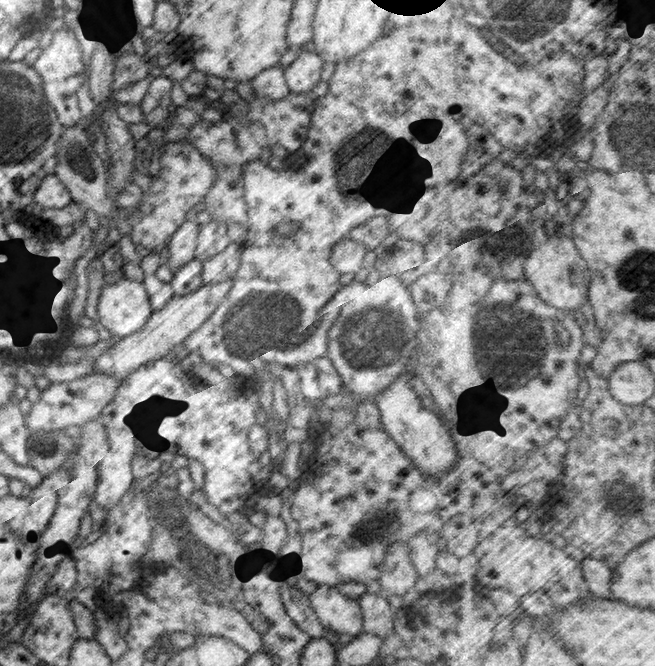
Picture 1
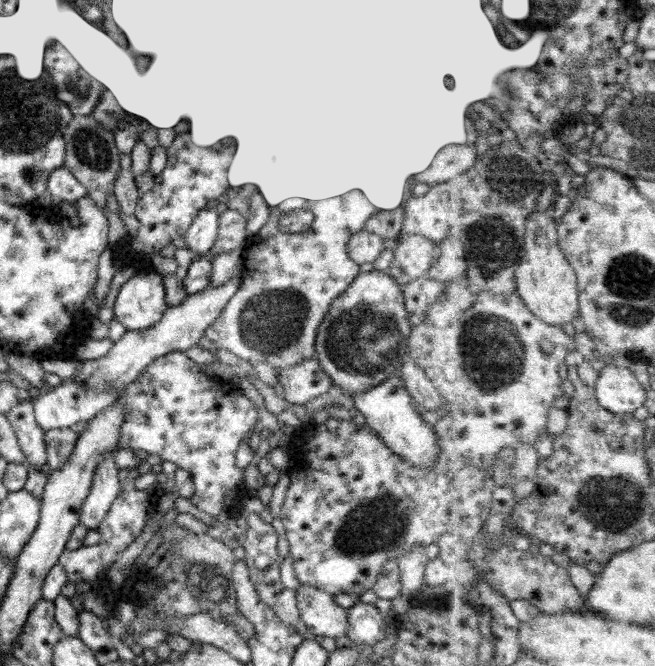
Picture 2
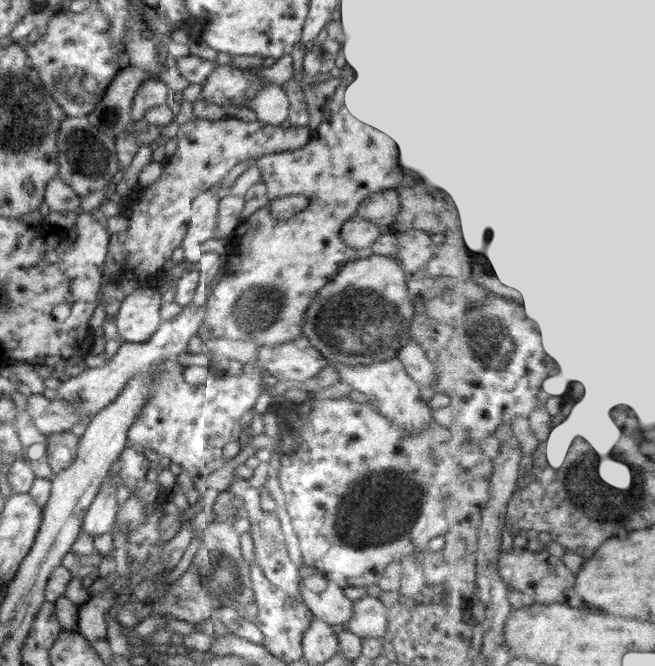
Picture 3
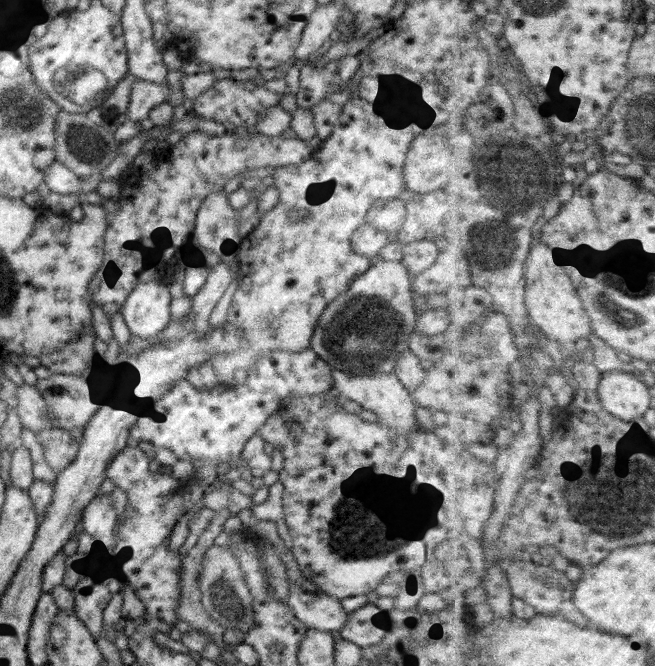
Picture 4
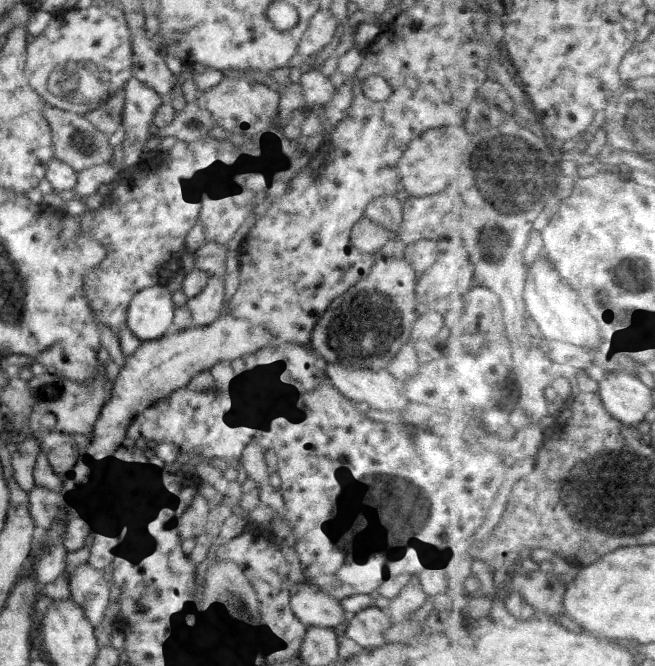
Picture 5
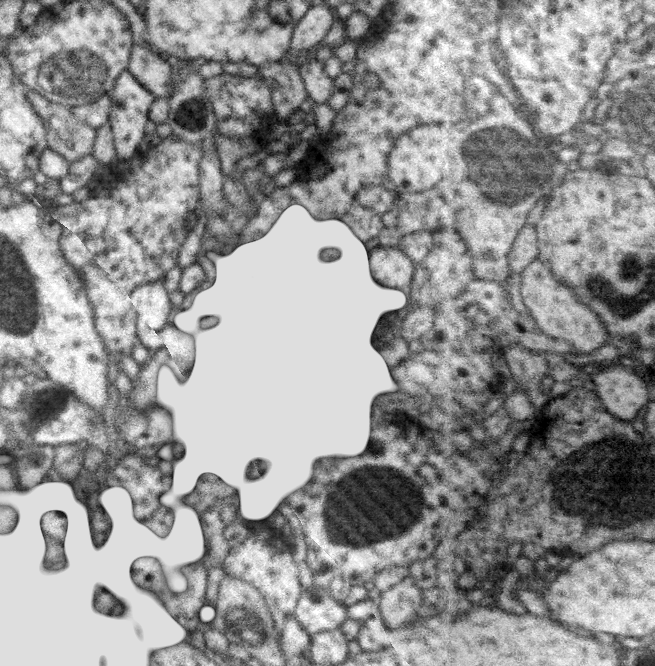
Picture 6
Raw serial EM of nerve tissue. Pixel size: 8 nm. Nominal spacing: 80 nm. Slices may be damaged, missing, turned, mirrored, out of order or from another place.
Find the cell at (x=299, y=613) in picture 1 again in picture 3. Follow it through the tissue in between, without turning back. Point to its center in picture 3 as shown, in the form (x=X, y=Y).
(x=270, y=550)

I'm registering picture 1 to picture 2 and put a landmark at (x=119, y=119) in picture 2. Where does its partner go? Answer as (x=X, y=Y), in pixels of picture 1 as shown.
(x=106, y=125)

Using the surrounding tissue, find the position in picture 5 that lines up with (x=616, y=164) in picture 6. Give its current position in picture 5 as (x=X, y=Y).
(x=622, y=171)

